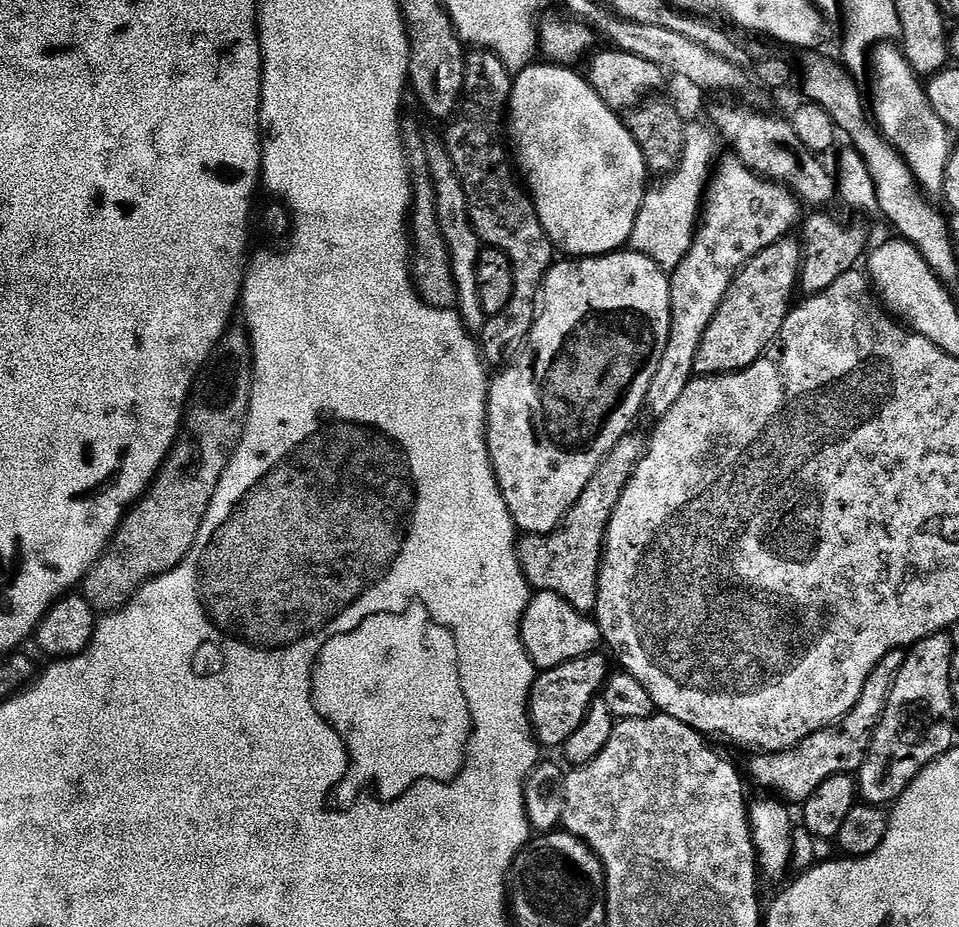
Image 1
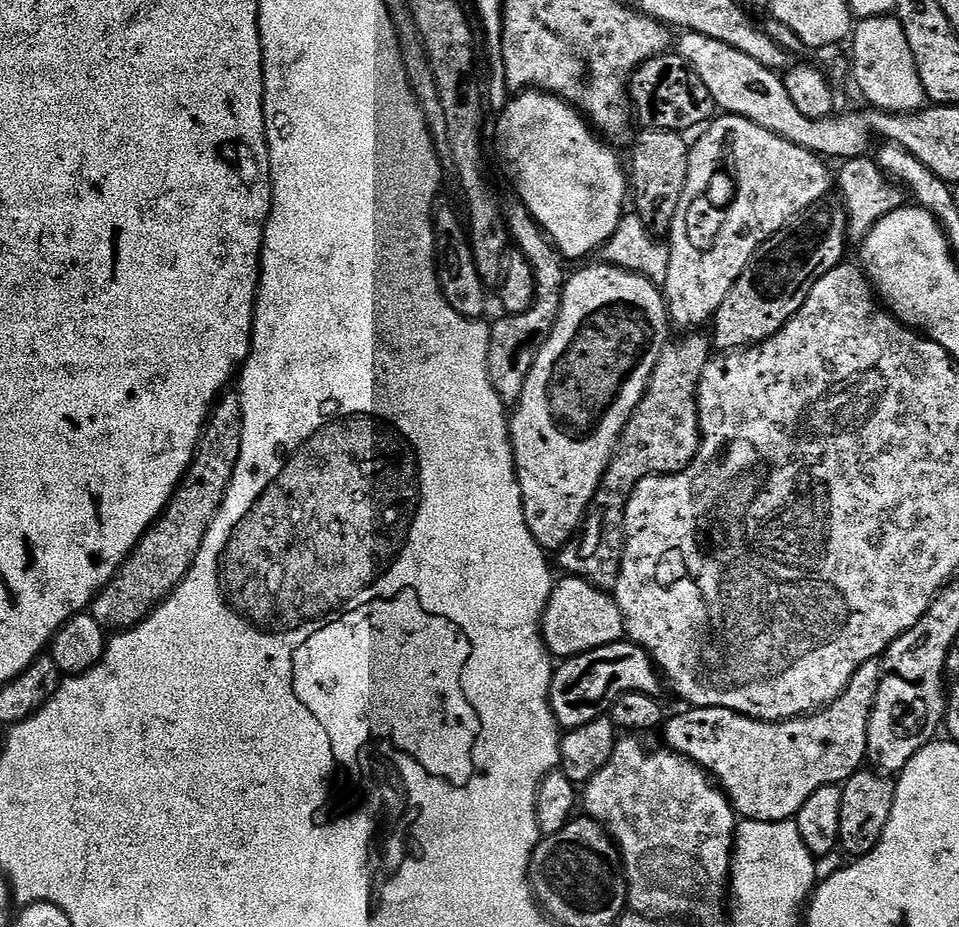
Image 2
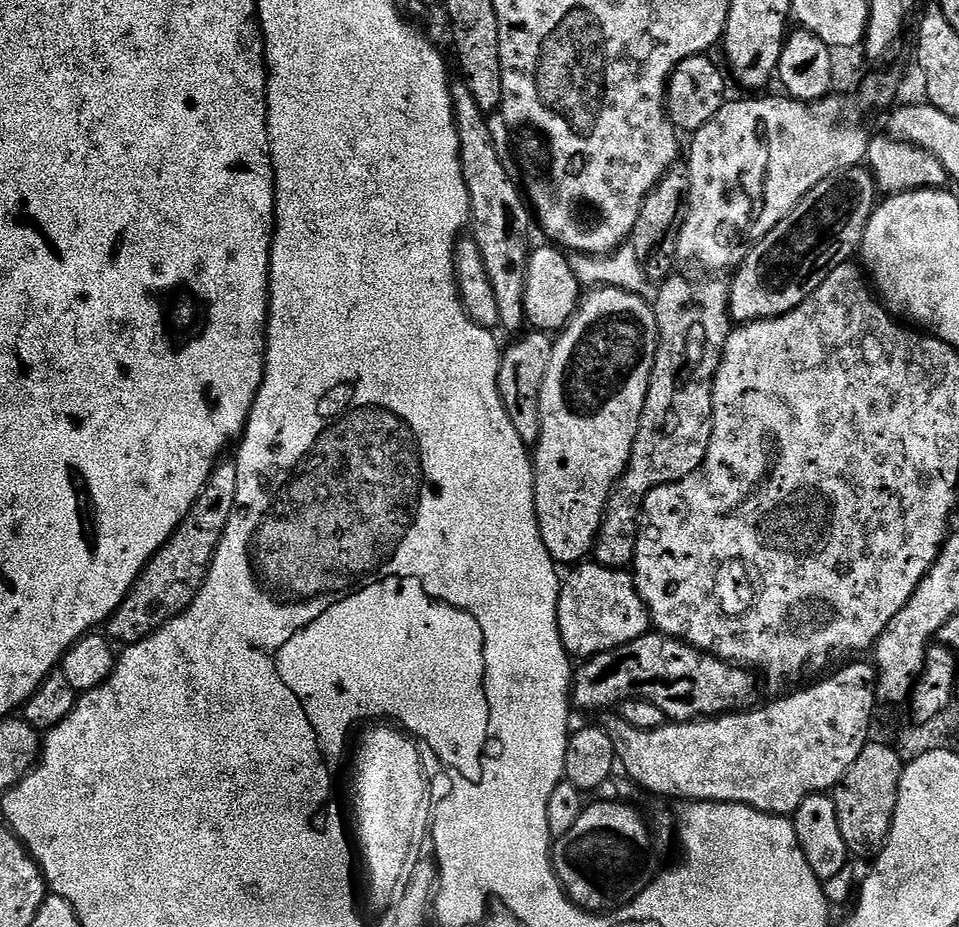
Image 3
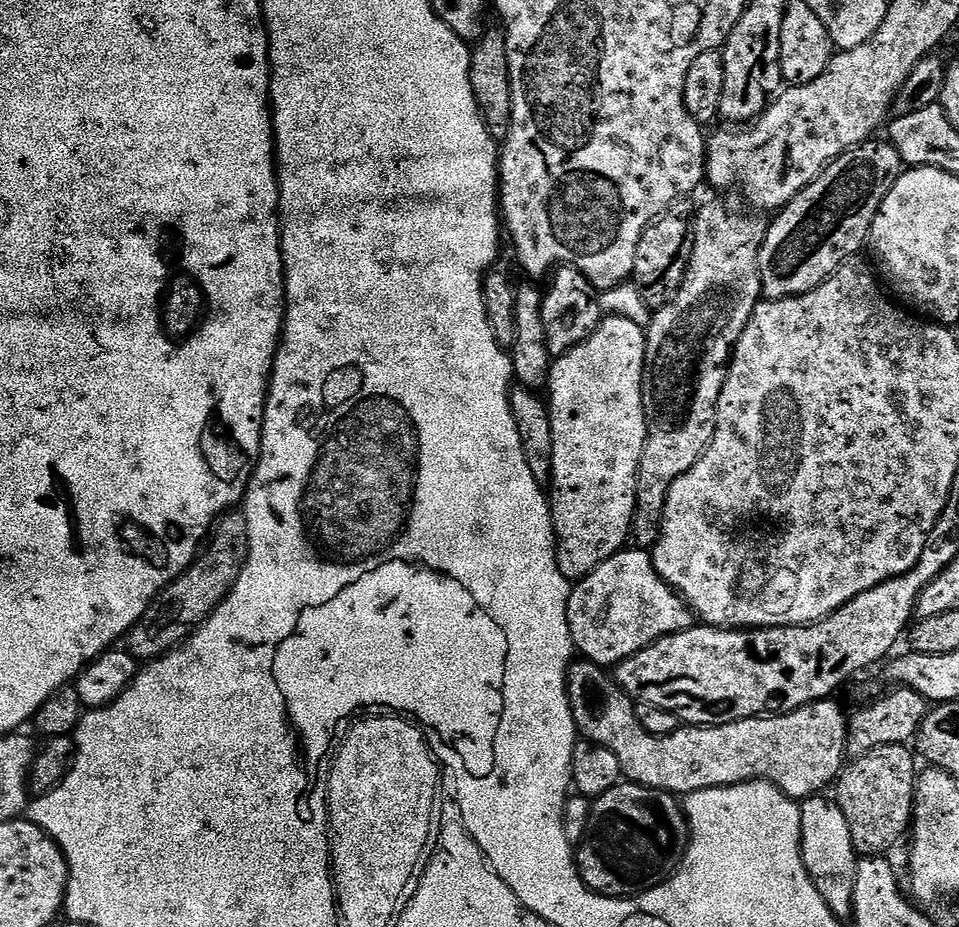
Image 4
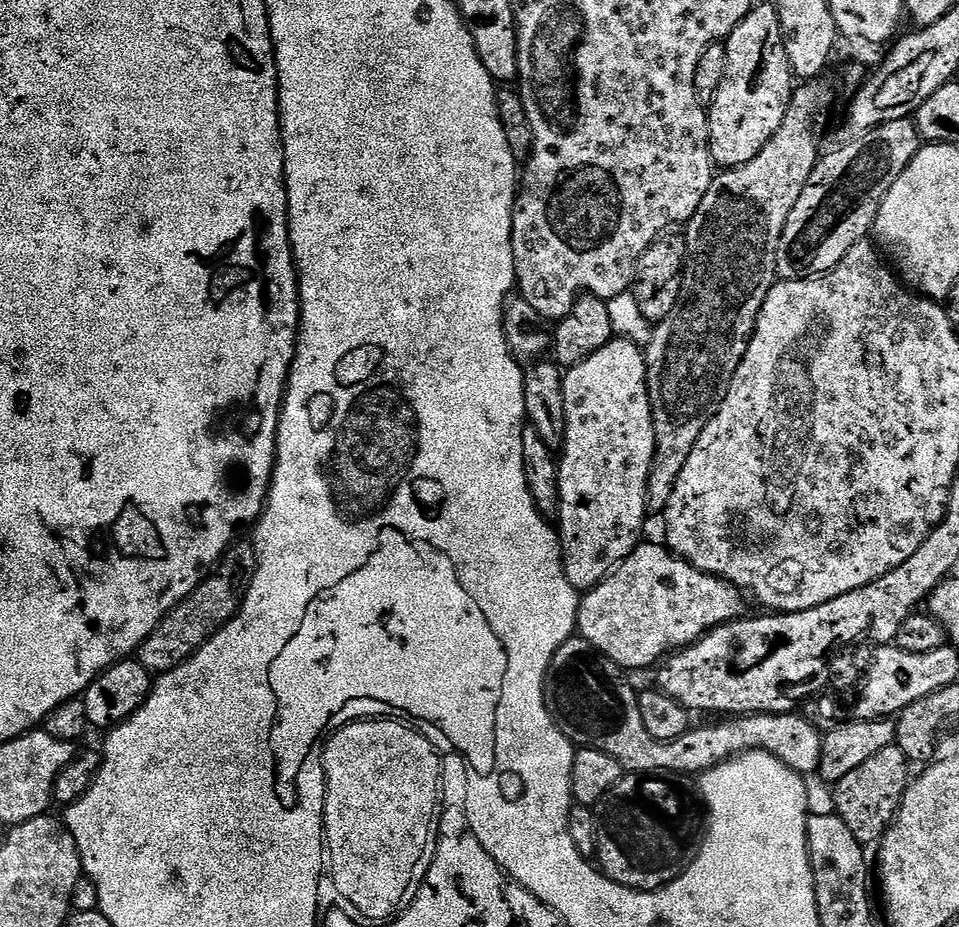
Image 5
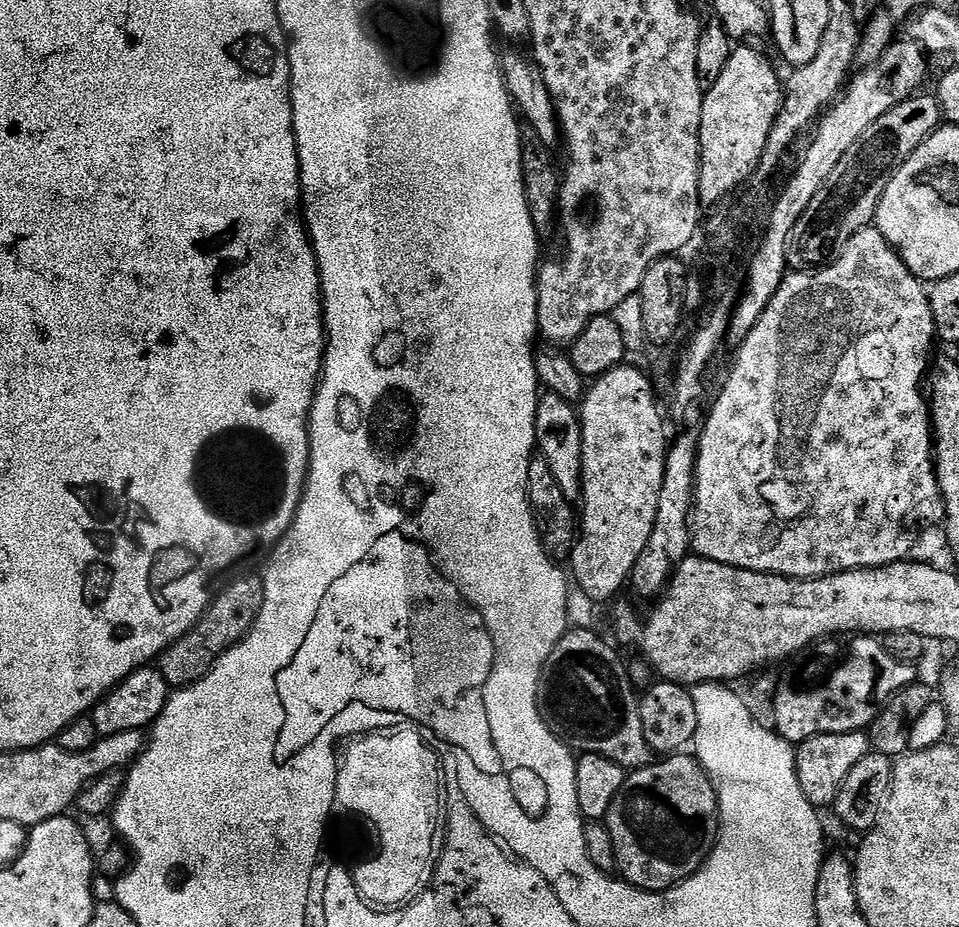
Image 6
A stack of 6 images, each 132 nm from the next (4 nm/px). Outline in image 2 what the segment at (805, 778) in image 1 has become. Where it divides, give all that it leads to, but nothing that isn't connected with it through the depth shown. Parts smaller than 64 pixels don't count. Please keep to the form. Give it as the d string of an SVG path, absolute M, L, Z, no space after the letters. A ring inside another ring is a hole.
M880 660L862 662L854 678L850 678L848 689L831 706L821 708L811 716L779 720L773 724L743 716L734 710L689 707L684 710L688 712L680 712L677 716L669 715L665 719L662 725L664 740L668 743L665 745L703 768L720 785L737 817L758 822L791 820L799 814L806 798L810 798L814 790L831 784L843 785L855 772L861 771L868 755L870 714L879 685Z

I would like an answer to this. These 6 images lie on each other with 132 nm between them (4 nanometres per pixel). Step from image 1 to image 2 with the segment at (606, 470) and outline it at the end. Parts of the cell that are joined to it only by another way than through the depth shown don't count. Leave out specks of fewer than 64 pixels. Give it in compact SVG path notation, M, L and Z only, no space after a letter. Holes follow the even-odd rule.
M688 334L677 348L666 346L660 351L648 389L620 435L612 451L608 471L600 479L596 499L580 529L559 549L561 573L577 576L595 588L615 589L624 557L624 518L628 496L647 476L675 476L689 467L700 452L700 405L698 385L710 363L707 335Z

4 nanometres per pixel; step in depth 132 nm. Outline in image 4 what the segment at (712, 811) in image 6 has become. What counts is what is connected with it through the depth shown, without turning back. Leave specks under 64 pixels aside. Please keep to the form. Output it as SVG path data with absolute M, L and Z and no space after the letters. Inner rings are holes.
M621 782L592 800L588 829L574 855L589 890L606 898L635 898L676 873L689 839L688 817L673 793Z

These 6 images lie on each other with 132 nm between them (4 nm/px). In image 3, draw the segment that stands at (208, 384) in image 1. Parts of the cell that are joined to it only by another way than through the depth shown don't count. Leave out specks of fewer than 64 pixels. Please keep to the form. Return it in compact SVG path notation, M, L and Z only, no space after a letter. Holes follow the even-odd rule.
M232 462L224 463L217 463L216 469L212 471L212 476L202 490L202 494L198 494L190 514L186 514L186 518L174 530L172 537L152 555L148 565L140 571L136 585L128 591L128 597L124 599L122 606L118 606L115 614L106 621L106 635L109 640L113 642L121 640L121 645L124 646L142 642L154 635L163 624L170 623L174 617L186 611L194 602L194 598L204 584L204 579L208 577L208 567L212 564L216 548L226 530L226 522L230 522L230 514L236 505L236 495L238 494L236 465Z

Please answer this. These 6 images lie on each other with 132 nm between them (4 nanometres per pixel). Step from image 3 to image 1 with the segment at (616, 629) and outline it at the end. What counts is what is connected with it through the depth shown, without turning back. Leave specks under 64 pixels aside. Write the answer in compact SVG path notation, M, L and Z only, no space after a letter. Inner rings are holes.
M536 592L531 597L520 623L520 637L528 657L537 669L557 668L568 660L577 660L593 655L596 647L601 647L600 628L591 615L574 610L568 602L558 598L558 594Z

